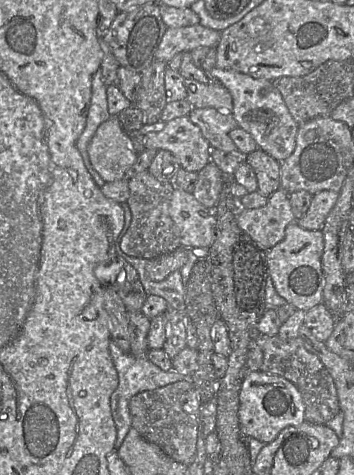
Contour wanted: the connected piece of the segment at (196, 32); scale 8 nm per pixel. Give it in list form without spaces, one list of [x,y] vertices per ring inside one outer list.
[[[200,24],[167,28],[155,52],[155,59],[168,63],[178,53],[191,52],[199,47],[216,48],[221,32]]]

